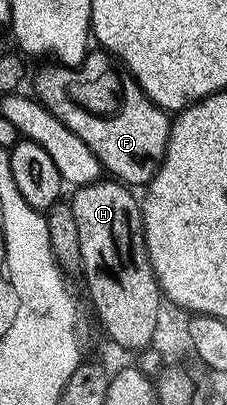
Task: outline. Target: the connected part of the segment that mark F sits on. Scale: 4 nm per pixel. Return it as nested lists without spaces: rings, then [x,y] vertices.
[[[92,50],[84,57],[79,66],[51,67],[44,68],[37,74],[35,99],[44,104],[46,110],[50,110],[50,114],[54,114],[54,118],[58,118],[58,122],[62,122],[67,128],[74,130],[74,134],[78,134],[78,138],[82,138],[82,142],[86,142],[86,146],[90,146],[90,150],[94,150],[101,167],[115,177],[119,183],[125,186],[148,185],[156,177],[158,162],[163,160],[164,151],[168,145],[172,129],[169,113],[158,107],[140,89],[132,75],[125,75],[117,57],[113,56],[111,52]]]

